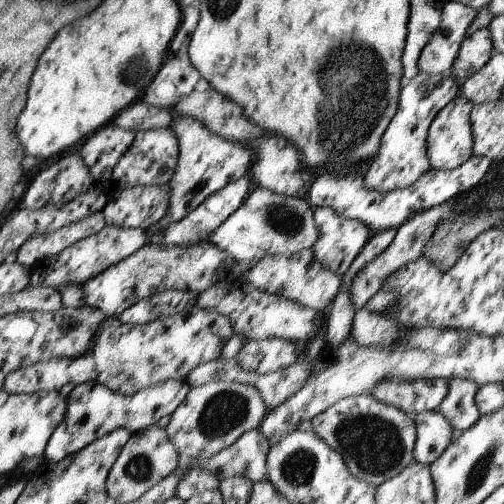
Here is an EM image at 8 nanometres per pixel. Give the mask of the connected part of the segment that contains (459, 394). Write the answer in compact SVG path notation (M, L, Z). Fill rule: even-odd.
M452 378L447 399L439 411L452 423L456 434L468 430L481 418L475 398L480 386L472 380Z

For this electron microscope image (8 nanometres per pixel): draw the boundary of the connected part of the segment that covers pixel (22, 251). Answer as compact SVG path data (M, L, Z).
M100 210L96 214L90 214L78 222L66 224L62 229L56 232L48 232L48 234L36 234L29 240L26 240L16 253L13 255L17 258L18 263L30 269L46 258L50 258L55 254L60 254L68 246L84 240L92 234L100 232L106 226L104 214Z

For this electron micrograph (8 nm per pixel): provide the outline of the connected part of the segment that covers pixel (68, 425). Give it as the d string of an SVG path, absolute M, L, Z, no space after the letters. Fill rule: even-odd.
M164 380L130 395L119 394L95 381L78 384L68 396L67 415L47 443L43 458L61 462L118 428L126 428L133 436L136 432L147 431L149 427L157 425L161 418L171 416L189 394L190 385L184 380Z

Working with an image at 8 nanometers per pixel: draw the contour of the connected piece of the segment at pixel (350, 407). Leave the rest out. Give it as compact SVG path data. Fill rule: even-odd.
M357 395L336 402L312 422L313 432L343 456L347 468L359 480L376 488L399 476L414 462L418 429L414 417L398 408L384 404L371 395Z

